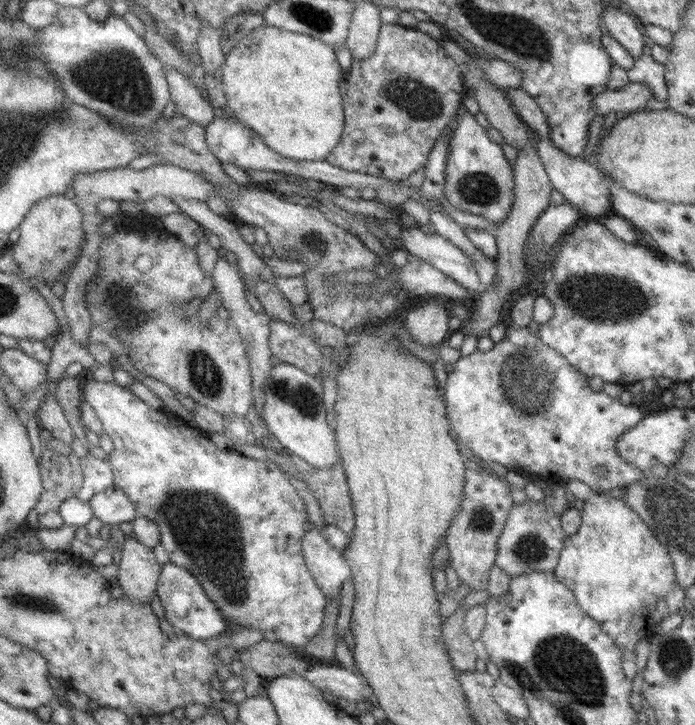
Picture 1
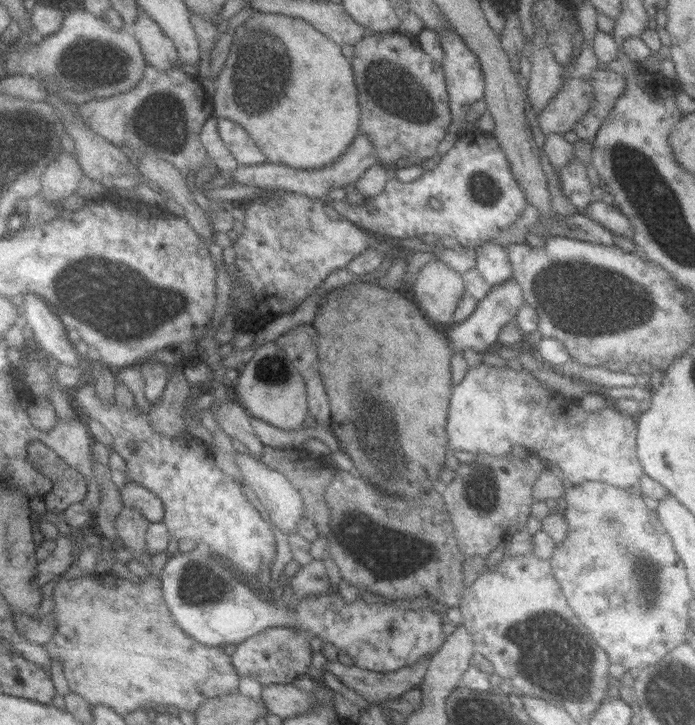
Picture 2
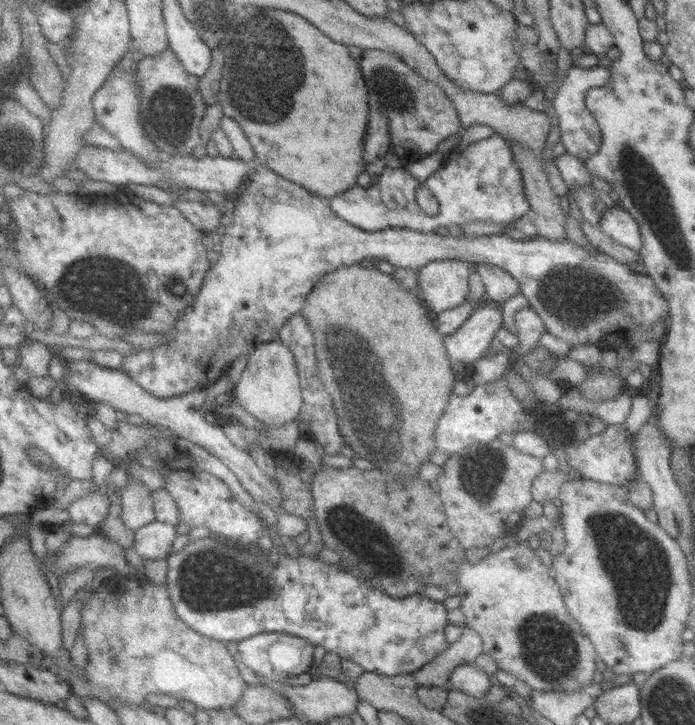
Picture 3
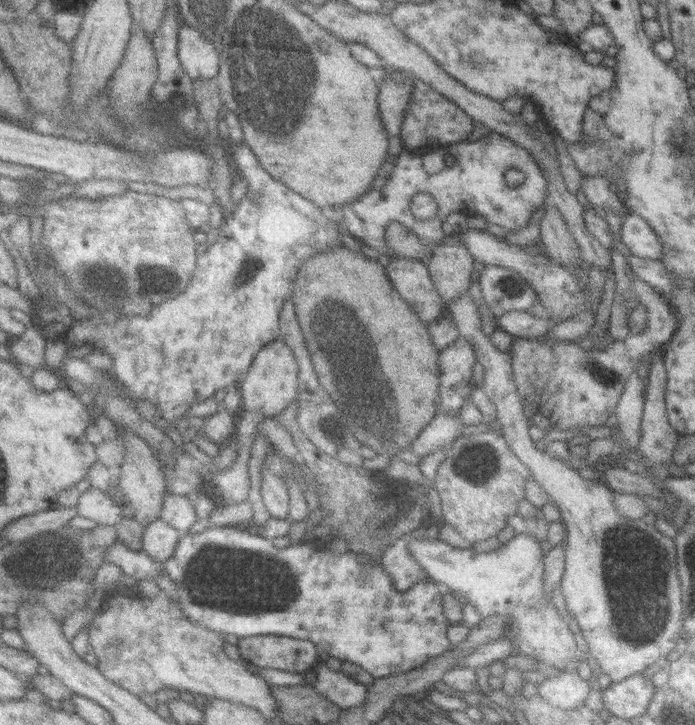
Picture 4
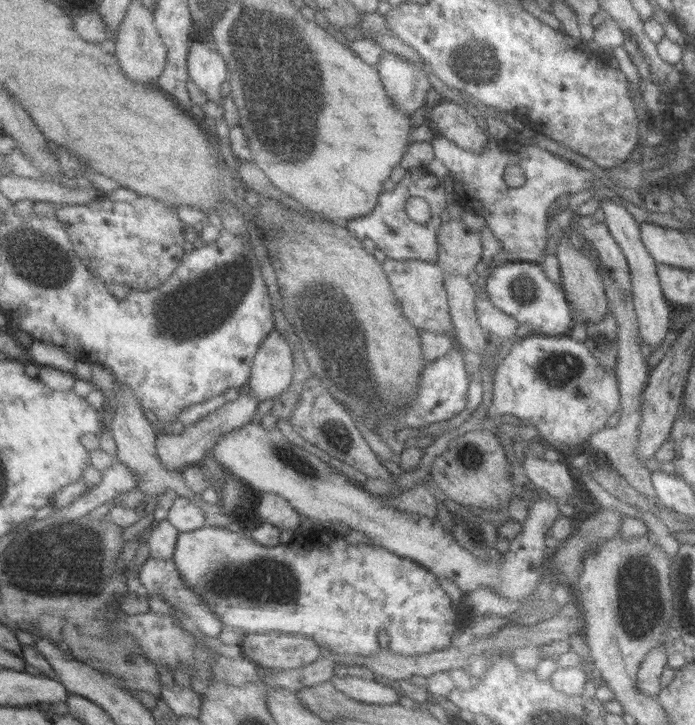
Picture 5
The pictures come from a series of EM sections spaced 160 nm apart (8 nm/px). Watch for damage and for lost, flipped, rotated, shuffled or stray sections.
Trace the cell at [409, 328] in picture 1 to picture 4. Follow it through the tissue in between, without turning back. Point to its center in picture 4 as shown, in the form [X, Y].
[450, 269]

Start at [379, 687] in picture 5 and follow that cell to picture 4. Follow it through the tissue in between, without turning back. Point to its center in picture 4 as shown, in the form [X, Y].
[336, 686]

